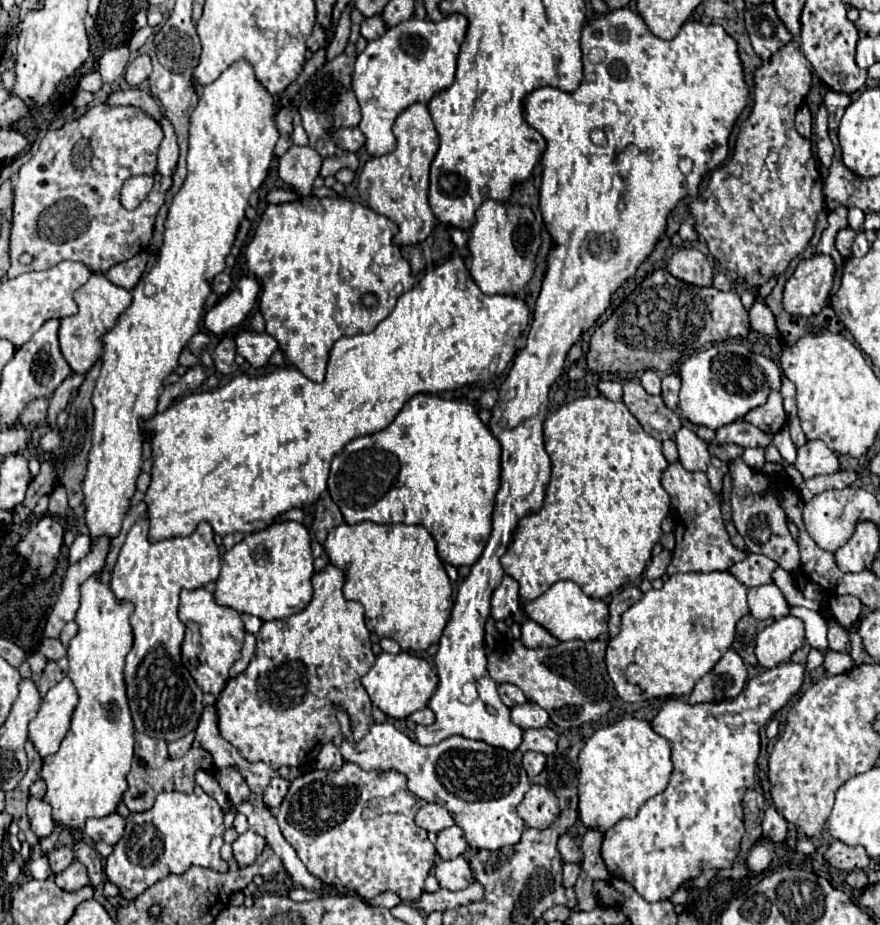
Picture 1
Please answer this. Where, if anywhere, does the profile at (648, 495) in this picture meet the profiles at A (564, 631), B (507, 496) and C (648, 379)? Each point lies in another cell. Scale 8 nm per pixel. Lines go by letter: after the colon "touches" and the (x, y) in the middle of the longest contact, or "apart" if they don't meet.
A: touches (574, 583)
B: touches (543, 497)
C: apart

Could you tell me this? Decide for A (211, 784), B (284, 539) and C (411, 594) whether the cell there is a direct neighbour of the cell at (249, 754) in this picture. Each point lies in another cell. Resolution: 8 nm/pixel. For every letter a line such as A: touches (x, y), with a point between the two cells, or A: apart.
A: apart
B: touches (301, 609)
C: touches (351, 599)

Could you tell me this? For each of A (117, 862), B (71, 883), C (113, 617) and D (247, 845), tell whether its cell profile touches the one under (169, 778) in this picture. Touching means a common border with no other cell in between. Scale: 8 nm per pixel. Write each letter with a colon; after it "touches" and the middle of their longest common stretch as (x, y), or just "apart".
A: touches (159, 793)
B: apart
C: touches (129, 767)
D: apart

